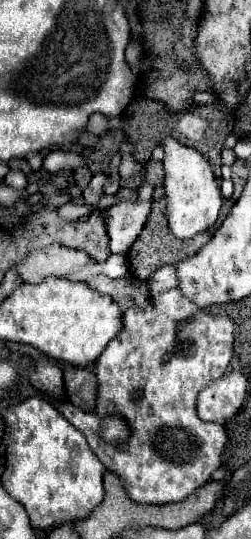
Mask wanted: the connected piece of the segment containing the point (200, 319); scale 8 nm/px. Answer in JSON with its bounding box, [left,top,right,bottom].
[58,289,234,503]

